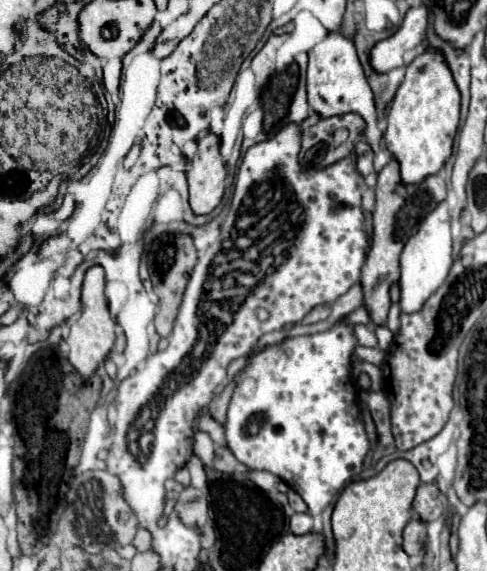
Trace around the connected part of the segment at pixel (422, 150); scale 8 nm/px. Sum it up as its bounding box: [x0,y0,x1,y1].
[384,51,460,183]

